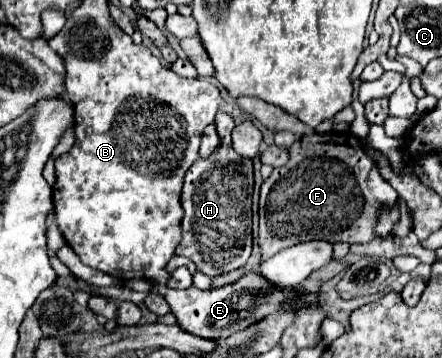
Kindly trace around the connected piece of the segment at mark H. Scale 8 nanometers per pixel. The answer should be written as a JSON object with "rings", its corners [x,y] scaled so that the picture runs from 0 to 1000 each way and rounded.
{"rings":[[[495,310],[491,316],[491,327],[486,327],[486,349],[491,349],[491,372],[495,372],[495,411],[468,439],[468,444],[446,444],[441,450],[441,461],[423,478],[423,489],[419,489],[419,517],[414,517],[414,545],[410,545],[410,573],[414,573],[414,589],[419,589],[419,601],[414,601],[414,673],[405,679],[405,690],[400,690],[400,701],[396,701],[396,712],[419,712],[419,718],[428,718],[441,740],[446,740],[446,757],[459,757],[459,763],[468,763],[473,774],[495,774],[500,763],[518,763],[518,751],[541,751],[545,740],[554,740],[554,729],[563,723],[563,712],[568,712],[568,545],[572,545],[572,450],[554,450],[554,444],[545,444],[545,439],[536,439],[536,422],[527,416],[527,405],[523,405],[523,366],[527,366],[527,355],[532,355],[532,344],[527,344],[527,332],[514,321],[514,316],[505,316],[505,310]]]}

